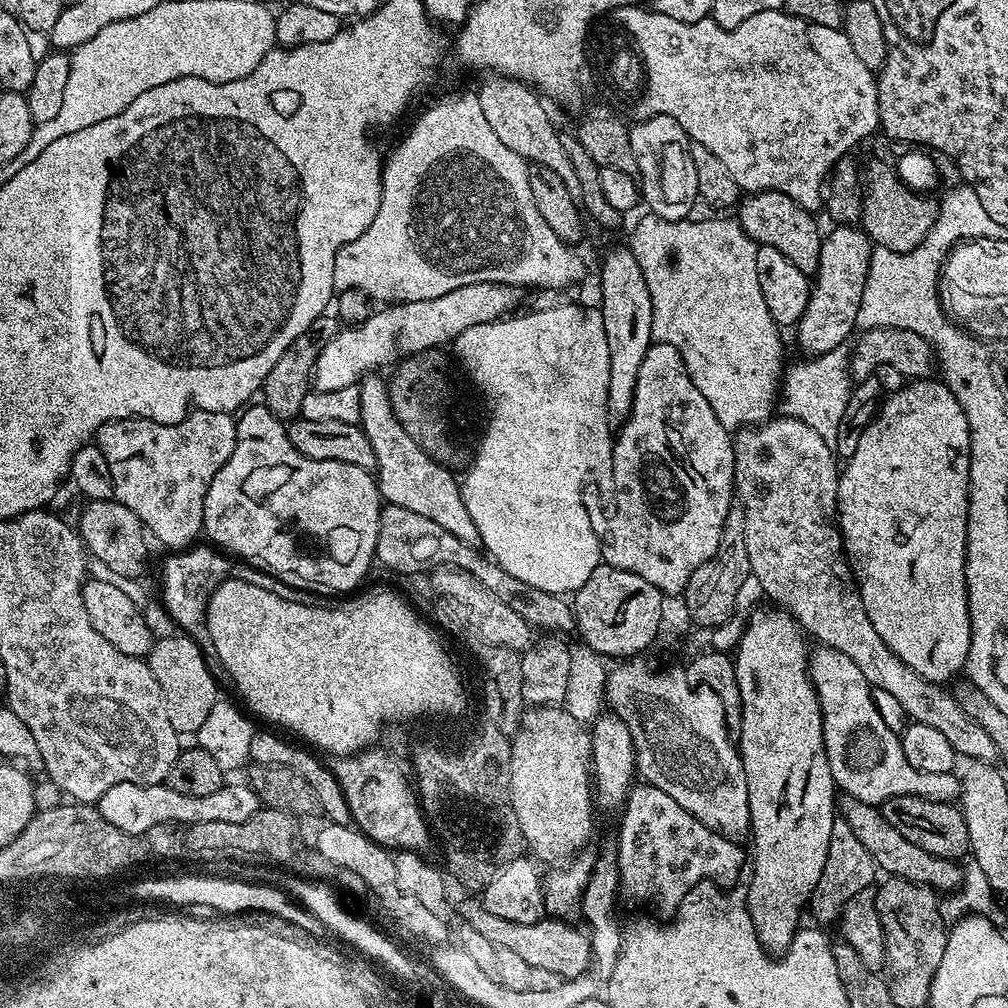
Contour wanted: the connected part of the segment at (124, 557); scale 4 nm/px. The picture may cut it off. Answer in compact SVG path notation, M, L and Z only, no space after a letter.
M115 499L111 500L90 500L83 505L85 508L80 512L80 528L78 535L95 561L105 563L110 570L126 576L135 578L143 577L144 563L148 560L148 544L144 541L146 538L146 529L140 523L134 510L127 509L126 506L118 503Z

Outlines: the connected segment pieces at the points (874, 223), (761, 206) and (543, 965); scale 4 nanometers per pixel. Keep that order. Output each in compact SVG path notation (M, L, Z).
M876 160L862 180L859 223L873 245L889 252L909 252L918 247L934 226L938 204L932 198L906 187L891 163Z
M749 192L739 201L738 219L742 230L746 230L749 238L760 246L774 246L774 250L782 250L802 274L811 277L818 266L820 257L820 241L822 231L809 209L798 206L786 194L781 192Z
M466 896L458 904L458 914L463 922L473 928L479 939L490 942L496 949L505 948L518 954L523 961L528 962L530 967L537 972L547 974L549 977L561 976L564 982L571 982L590 968L591 951L589 937L563 924L563 919L543 920L537 918L530 922L510 922L510 918L498 918L491 914L481 903L479 897Z

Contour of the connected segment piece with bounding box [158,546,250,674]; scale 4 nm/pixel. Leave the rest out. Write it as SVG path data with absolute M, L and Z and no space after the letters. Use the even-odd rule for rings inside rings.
M189 546L183 550L173 551L164 560L164 565L160 568L160 593L158 599L164 604L164 608L169 612L169 616L177 629L183 635L190 637L202 650L202 658L206 666L213 674L221 671L218 654L212 651L212 639L208 629L208 600L214 594L214 590L223 581L233 576L244 578L249 575L249 565L243 562L234 563L231 555L217 550L215 547L196 548Z

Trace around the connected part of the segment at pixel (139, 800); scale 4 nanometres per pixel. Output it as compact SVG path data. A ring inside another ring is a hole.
M118 782L100 795L98 809L102 818L111 826L118 826L123 832L141 828L146 832L162 822L172 824L197 824L198 822L246 822L255 812L260 811L262 803L256 792L247 783L225 783L224 787L206 794L206 798L190 798L190 794L178 794L178 790L163 784L135 784Z

